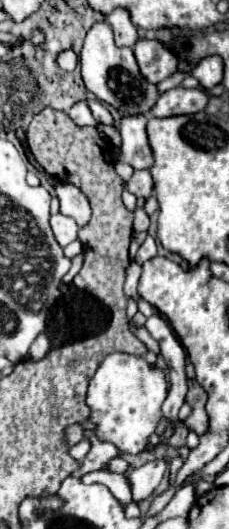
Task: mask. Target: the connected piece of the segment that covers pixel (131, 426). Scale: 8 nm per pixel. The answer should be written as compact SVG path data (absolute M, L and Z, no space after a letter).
M110 353L94 373L86 393L90 407L90 423L102 441L114 443L122 453L136 455L148 447L150 435L162 421L162 403L168 397L168 381L158 365L150 365L144 357L128 353Z

